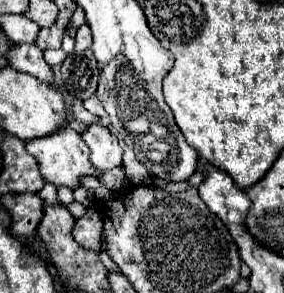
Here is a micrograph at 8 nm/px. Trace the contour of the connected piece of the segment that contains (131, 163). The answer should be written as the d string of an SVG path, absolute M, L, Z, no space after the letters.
M125 148L125 154L123 154L123 168L125 168L125 174L127 174L127 180L131 182L131 184L135 184L135 186L139 186L139 184L143 184L143 182L147 182L151 176L147 174L147 168L143 168L143 164L139 164L137 162L137 158L135 158L135 154L133 154L133 150L131 148Z

